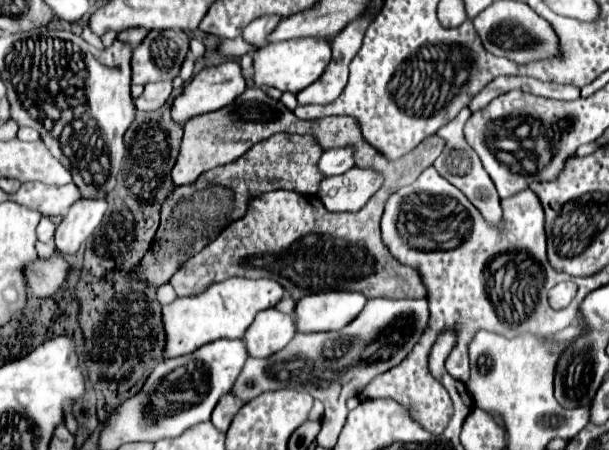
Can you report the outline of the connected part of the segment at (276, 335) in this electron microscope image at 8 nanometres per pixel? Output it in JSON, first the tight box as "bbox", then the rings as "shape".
{"bbox":[241,309,297,357],"shape":[[[265,309],[255,315],[253,325],[241,339],[249,351],[249,357],[271,357],[281,351],[297,333],[293,317],[279,313],[277,309]]]}

